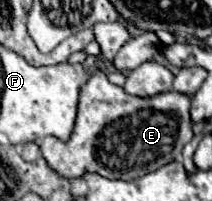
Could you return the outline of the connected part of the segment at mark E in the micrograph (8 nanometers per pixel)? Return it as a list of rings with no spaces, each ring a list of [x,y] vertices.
[[[95,70],[79,90],[79,110],[71,138],[63,142],[45,136],[41,154],[63,178],[81,178],[85,172],[97,172],[105,178],[133,180],[181,158],[183,146],[193,138],[189,108],[189,94],[169,90],[153,98],[137,98],[111,84],[103,70]]]

